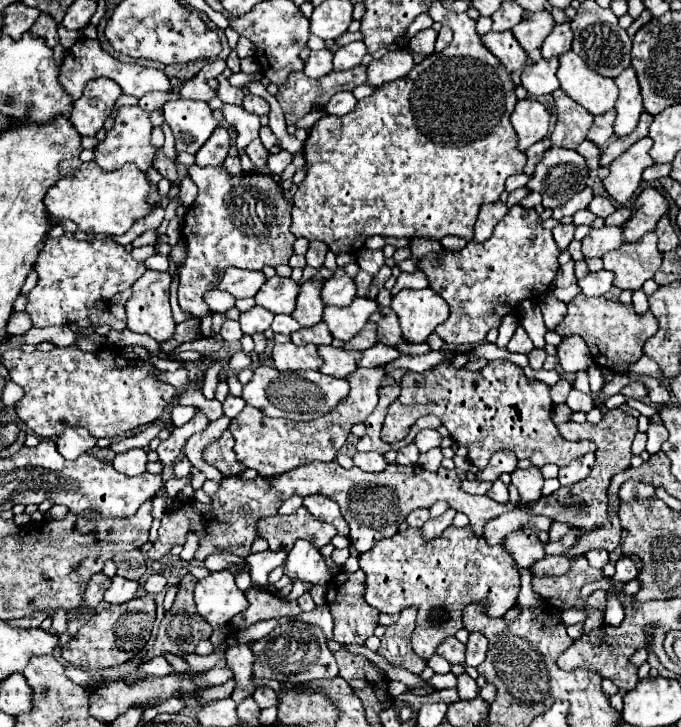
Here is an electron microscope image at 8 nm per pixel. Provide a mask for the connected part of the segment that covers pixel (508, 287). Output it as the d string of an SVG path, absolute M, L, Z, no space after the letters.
M516 204L496 224L494 234L486 242L468 242L456 252L442 248L440 252L430 252L420 258L418 270L426 274L430 282L428 286L450 306L450 316L436 328L436 334L446 344L454 346L482 344L486 332L498 328L506 314L514 314L524 300L538 300L550 290L560 268L560 252L562 250L556 246L552 232L542 228L540 214L534 208L522 208Z

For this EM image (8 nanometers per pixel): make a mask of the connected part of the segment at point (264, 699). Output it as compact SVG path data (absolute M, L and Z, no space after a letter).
M260 686L260 688L256 688L252 696L254 696L254 700L258 702L260 708L276 706L276 702L278 702L278 696L276 696L276 692L274 692L270 686Z

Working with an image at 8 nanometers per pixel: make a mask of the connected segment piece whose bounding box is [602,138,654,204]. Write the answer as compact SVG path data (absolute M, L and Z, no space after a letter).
M642 138L610 164L610 174L602 182L608 196L614 202L626 204L630 196L636 192L636 188L642 182L642 172L654 164L654 160L648 154L650 148L652 140Z

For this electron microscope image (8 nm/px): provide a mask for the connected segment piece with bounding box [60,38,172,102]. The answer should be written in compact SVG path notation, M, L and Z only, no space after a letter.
M80 38L66 54L64 58L64 64L60 66L60 84L64 88L64 92L76 102L80 96L82 96L82 90L84 86L90 82L90 80L96 80L96 78L110 78L114 80L124 94L132 94L136 98L144 96L146 92L170 92L172 86L170 86L170 80L164 72L156 70L156 68L146 68L146 66L140 66L140 64L126 64L126 62L120 62L116 60L114 56L110 56L108 52L102 50L98 38L96 40L90 40L90 38Z

